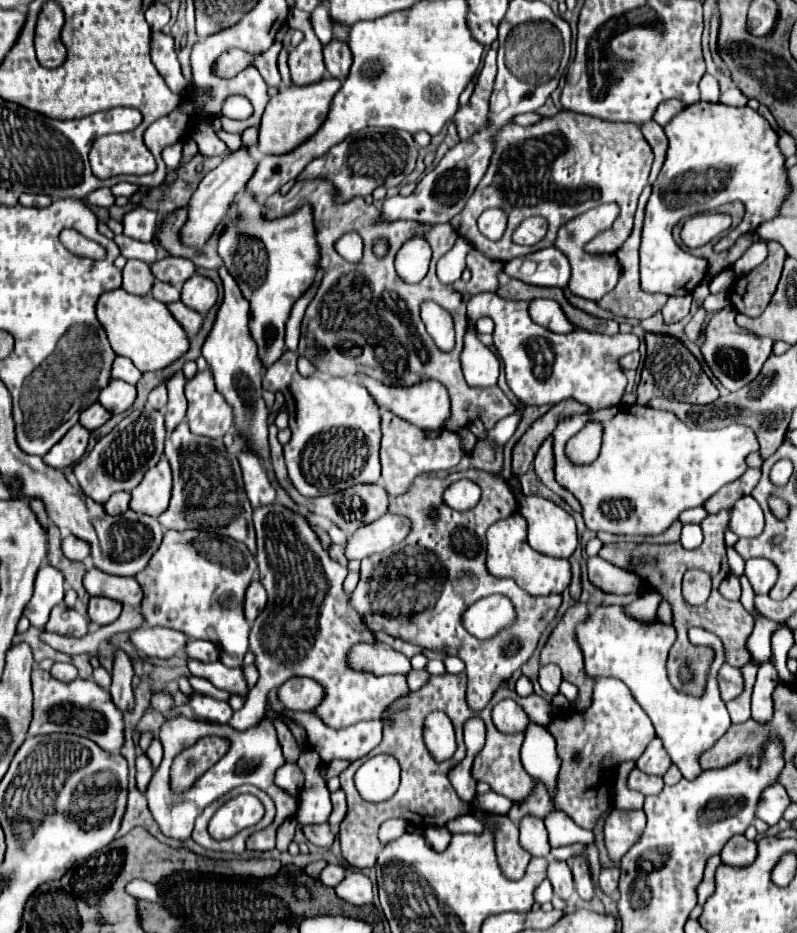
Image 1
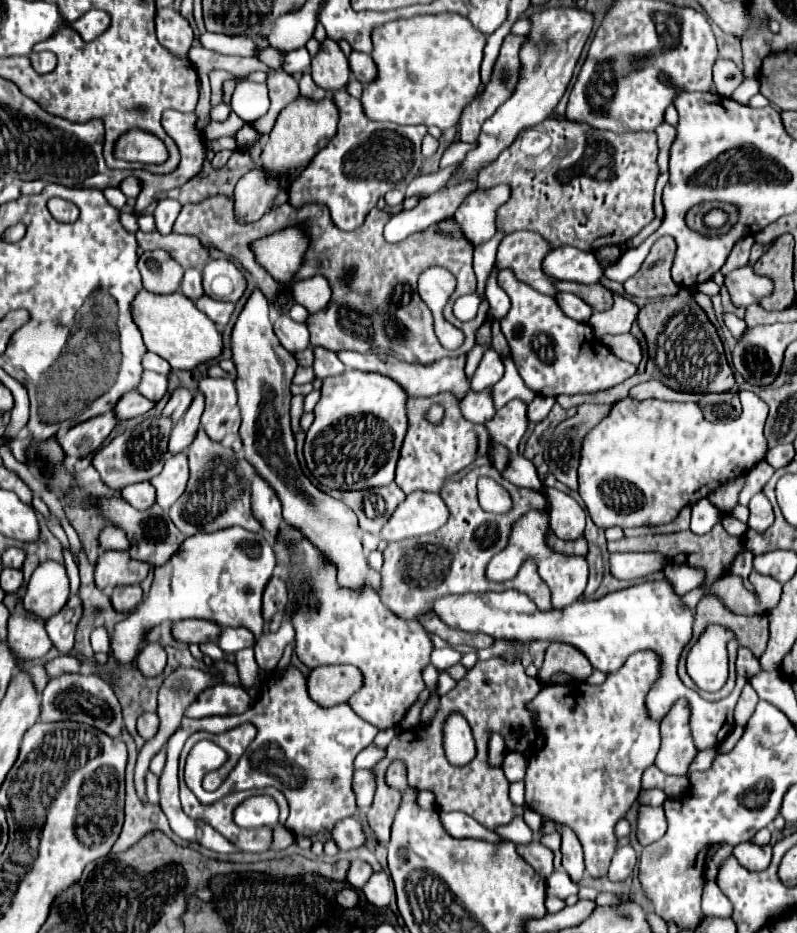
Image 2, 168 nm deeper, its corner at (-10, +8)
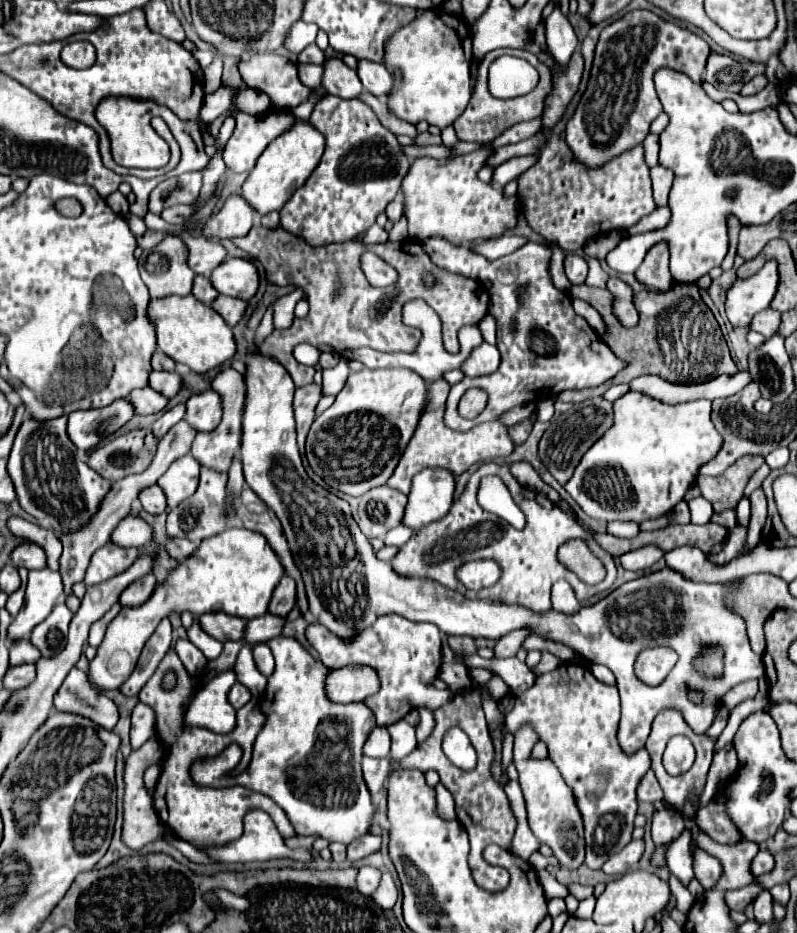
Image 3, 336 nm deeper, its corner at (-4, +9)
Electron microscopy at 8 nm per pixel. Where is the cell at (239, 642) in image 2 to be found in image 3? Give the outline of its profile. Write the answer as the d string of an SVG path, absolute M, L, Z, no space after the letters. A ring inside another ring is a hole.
M271 613L255 617L247 623L245 641L247 643L261 643L261 641L267 641L267 639L273 639L273 637L281 635L283 625L285 625L285 617L277 617L277 615L271 615Z

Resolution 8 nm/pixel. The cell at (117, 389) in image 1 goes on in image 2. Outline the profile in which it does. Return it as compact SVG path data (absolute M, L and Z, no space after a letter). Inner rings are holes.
M143 372L143 378L137 386L137 392L153 402L157 402L167 390L167 376L157 372Z

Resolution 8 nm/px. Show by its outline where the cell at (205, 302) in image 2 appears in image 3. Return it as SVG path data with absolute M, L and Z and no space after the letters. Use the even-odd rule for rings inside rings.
M221 295L221 297L217 297L217 299L213 301L213 309L215 309L231 327L235 327L235 325L241 321L245 309L247 309L247 301Z

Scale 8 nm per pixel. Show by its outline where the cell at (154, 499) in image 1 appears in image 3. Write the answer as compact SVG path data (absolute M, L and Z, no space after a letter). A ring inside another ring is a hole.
M185 455L177 459L169 471L159 479L161 489L167 495L167 505L173 509L177 503L185 501L197 491L199 481L199 461L193 455Z

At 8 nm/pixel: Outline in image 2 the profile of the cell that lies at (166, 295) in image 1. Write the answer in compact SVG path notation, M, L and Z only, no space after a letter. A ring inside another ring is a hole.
M189 268L185 270L183 282L179 284L181 294L185 294L187 298L195 300L199 296L203 296L203 288L201 288L201 270L199 268Z

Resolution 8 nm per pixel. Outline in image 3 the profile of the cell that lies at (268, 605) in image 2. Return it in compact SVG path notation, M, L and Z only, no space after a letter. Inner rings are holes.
M285 575L279 581L279 585L277 585L275 593L273 593L273 599L271 599L271 605L269 605L269 613L285 617L295 607L295 601L297 601L297 585L295 585L293 577Z

